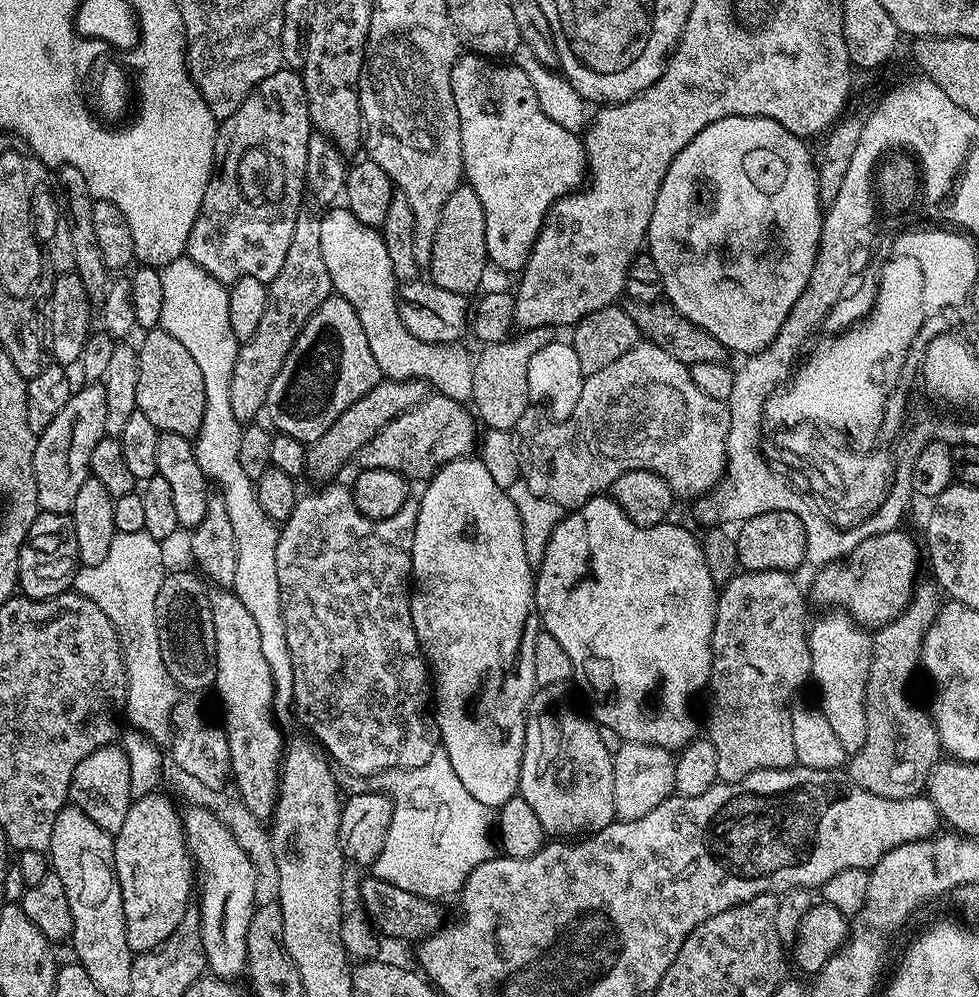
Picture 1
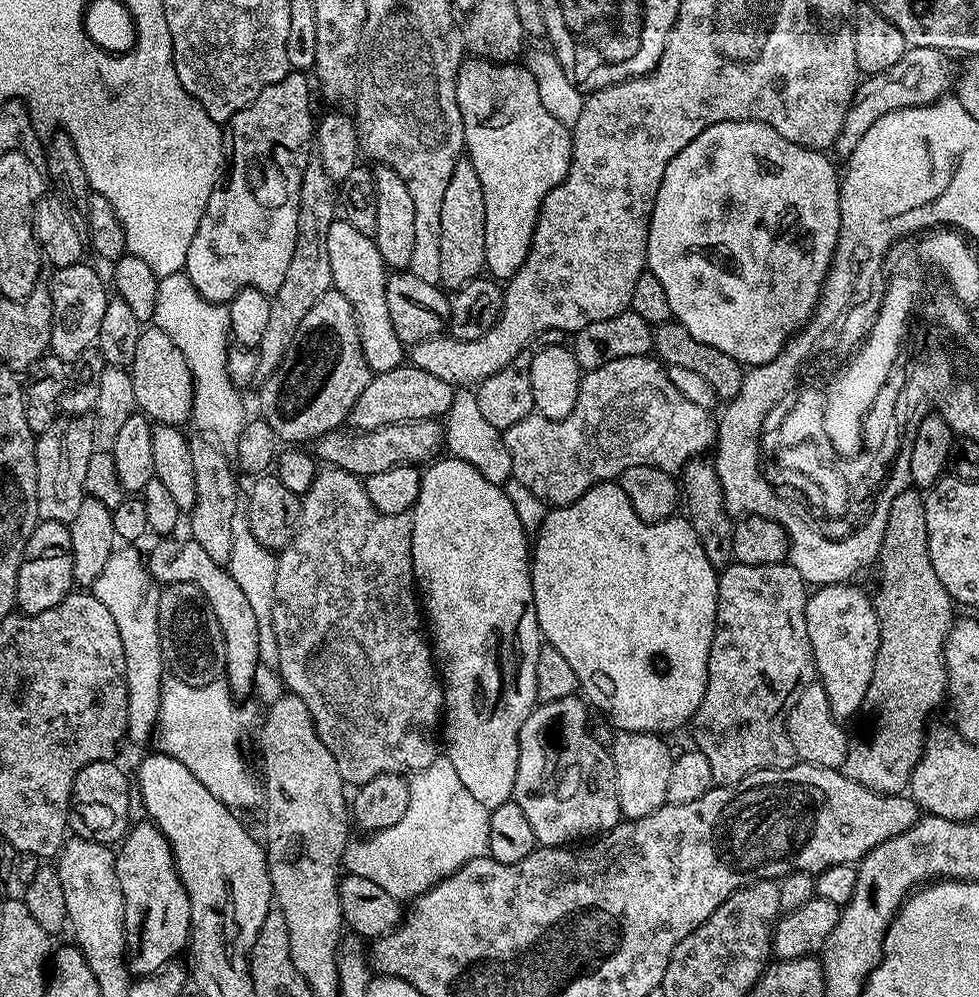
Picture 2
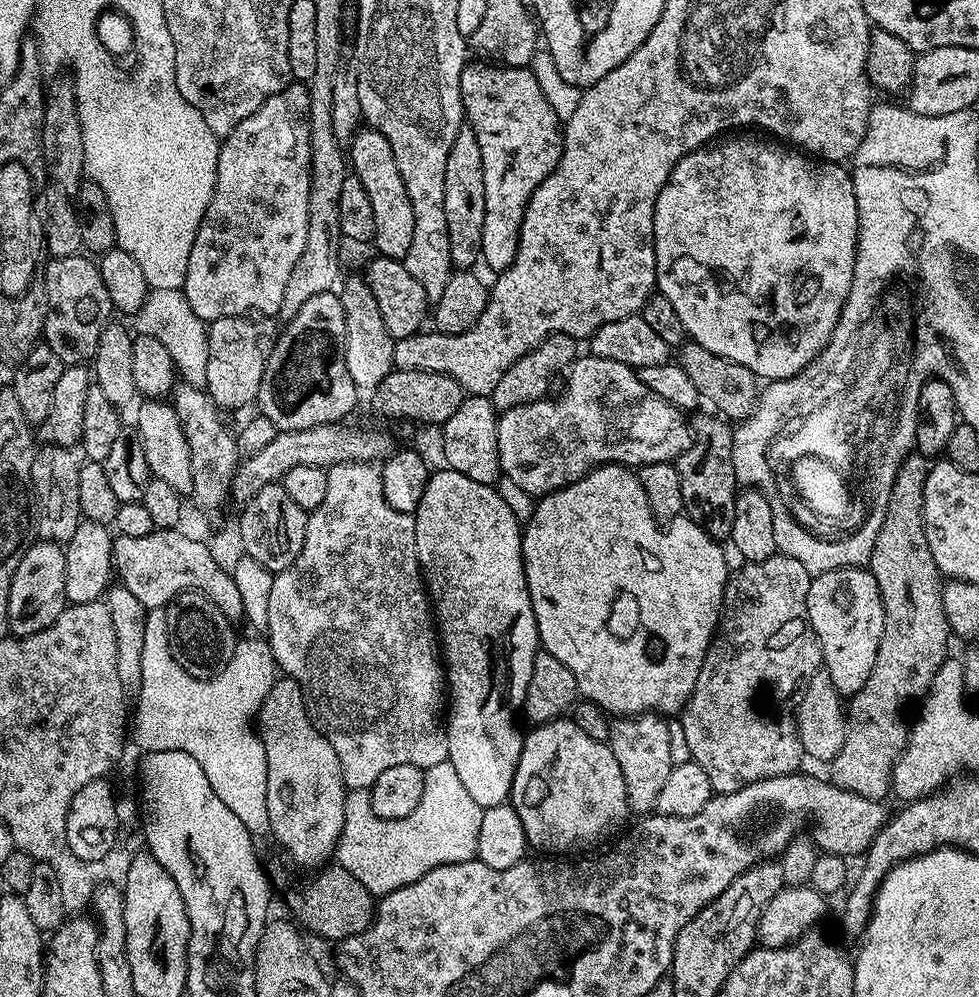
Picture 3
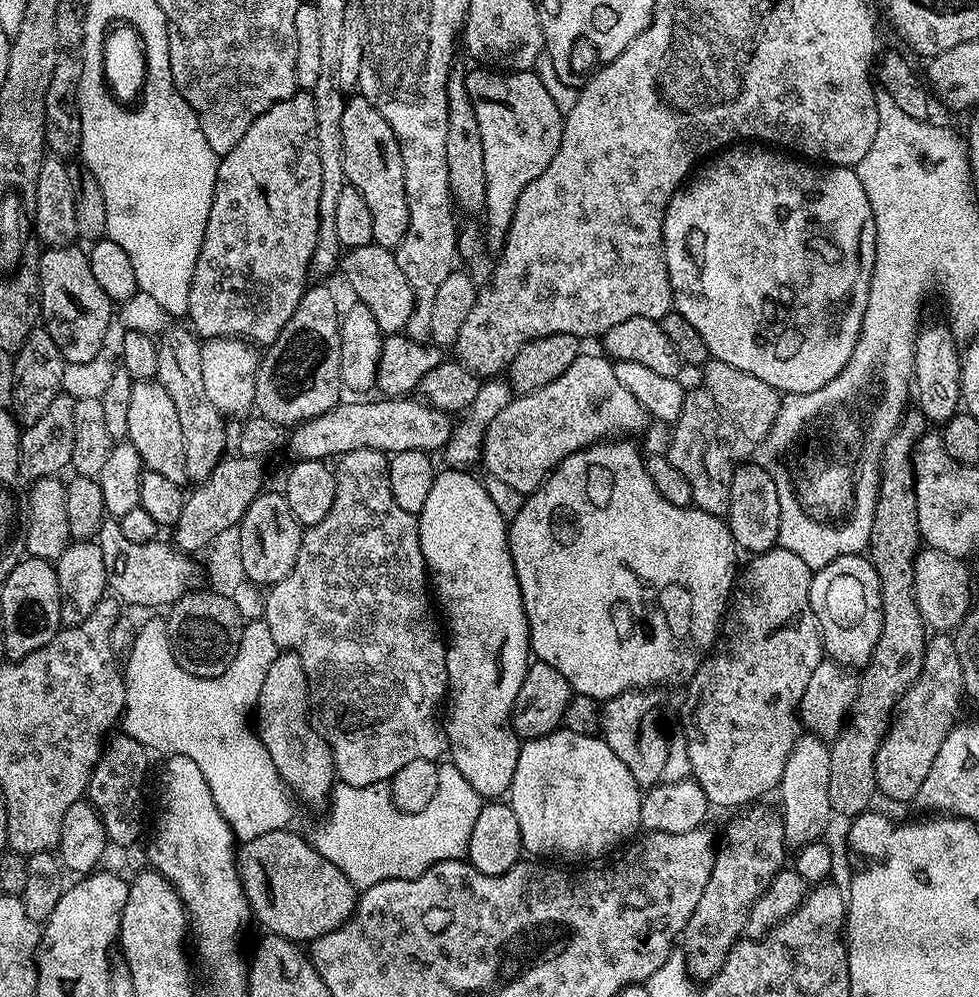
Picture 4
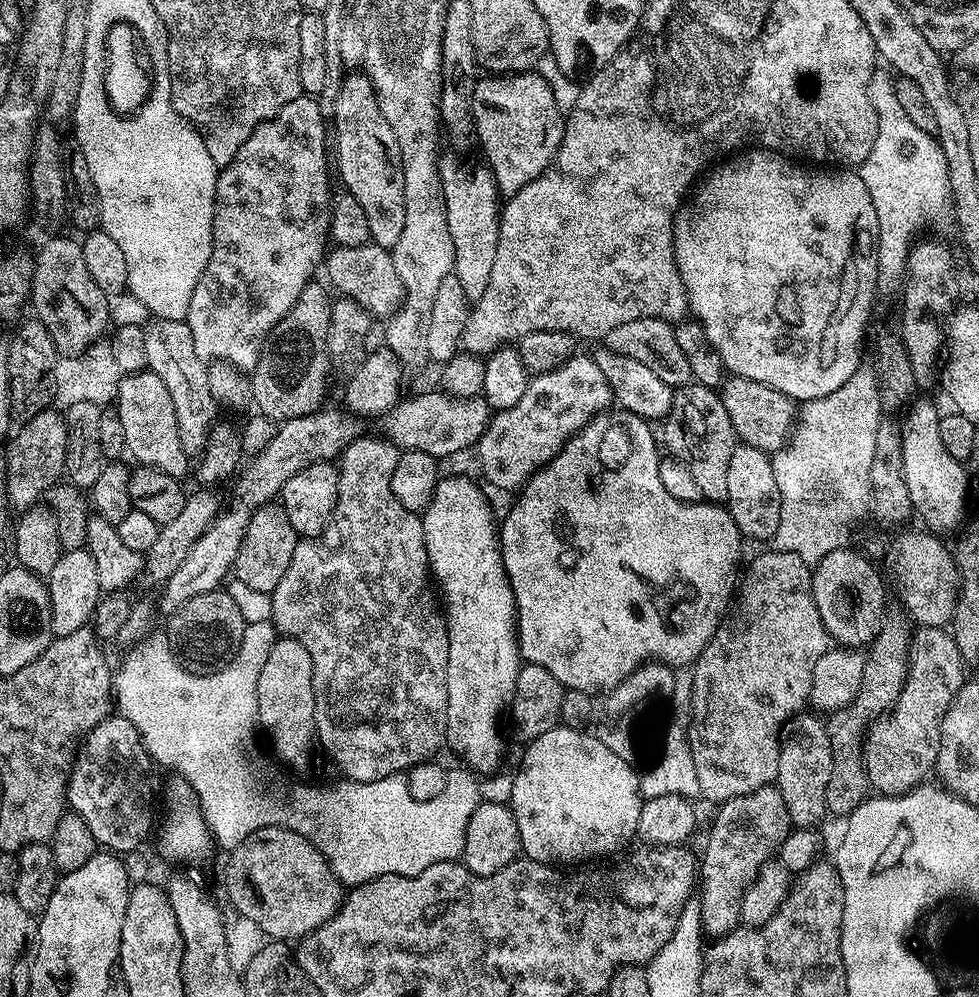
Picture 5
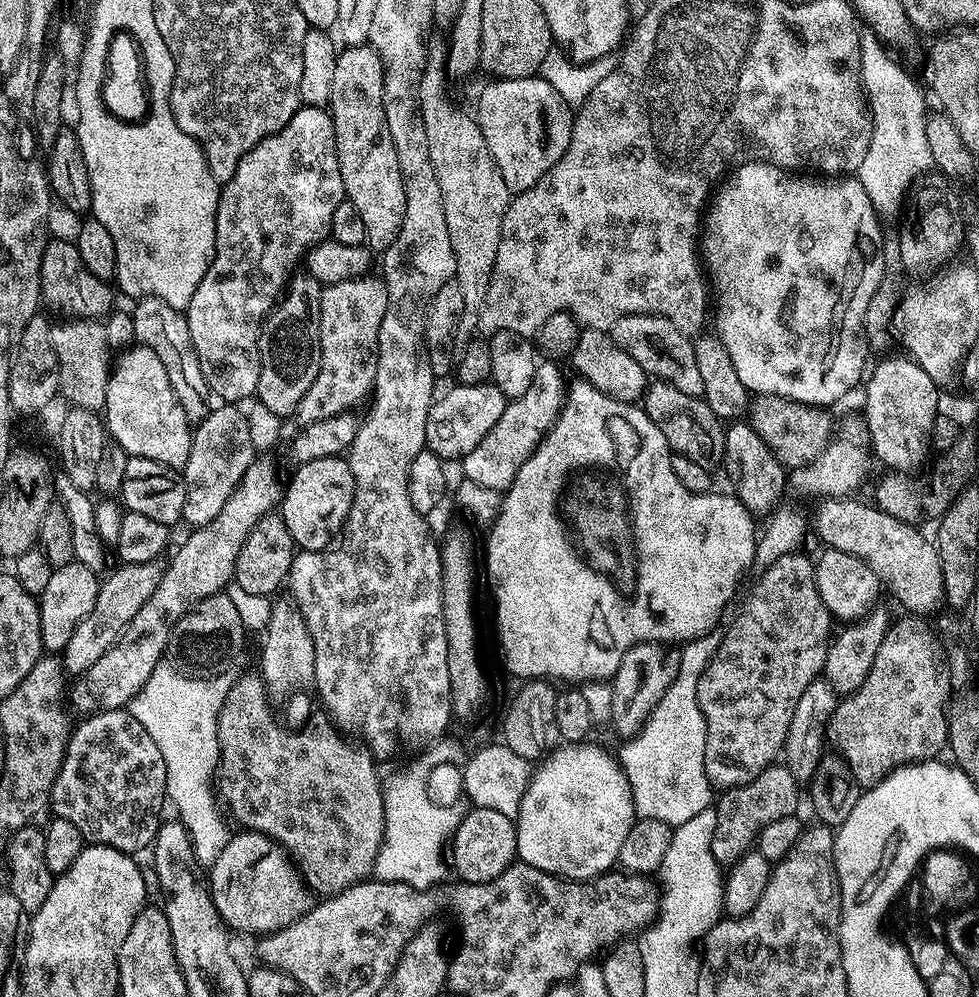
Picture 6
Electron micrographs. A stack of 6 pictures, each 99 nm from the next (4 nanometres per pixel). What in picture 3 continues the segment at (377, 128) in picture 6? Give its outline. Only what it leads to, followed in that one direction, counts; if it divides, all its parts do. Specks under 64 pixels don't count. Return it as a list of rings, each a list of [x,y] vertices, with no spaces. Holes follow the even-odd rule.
[[[361,127],[350,141],[350,168],[358,182],[362,182],[366,194],[370,194],[370,206],[374,210],[372,244],[375,251],[386,258],[403,261],[406,254],[410,254],[410,241],[414,239],[414,206],[410,206],[410,194],[406,194],[406,182],[402,182],[394,150],[390,150],[390,142],[386,142],[379,130]]]

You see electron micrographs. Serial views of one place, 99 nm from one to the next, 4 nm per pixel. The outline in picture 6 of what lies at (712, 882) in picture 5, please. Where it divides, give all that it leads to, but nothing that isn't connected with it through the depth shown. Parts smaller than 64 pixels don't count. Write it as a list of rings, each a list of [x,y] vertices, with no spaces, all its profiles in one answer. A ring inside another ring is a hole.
[[[773,766],[762,770],[758,778],[746,782],[737,788],[726,788],[719,793],[714,807],[718,826],[714,826],[712,853],[722,866],[731,866],[737,860],[753,851],[754,845],[760,839],[760,832],[770,822],[778,822],[778,818],[797,815],[796,807],[800,804],[801,785],[783,766]]]

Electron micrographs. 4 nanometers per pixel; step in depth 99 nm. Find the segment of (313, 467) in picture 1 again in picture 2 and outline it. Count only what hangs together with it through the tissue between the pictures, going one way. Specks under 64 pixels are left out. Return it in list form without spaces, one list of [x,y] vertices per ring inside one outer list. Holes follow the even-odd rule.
[[[401,366],[394,370],[377,372],[372,381],[358,394],[358,402],[350,410],[347,423],[353,424],[356,432],[373,432],[379,428],[385,428],[391,424],[407,424],[410,420],[436,420],[447,417],[452,408],[453,385],[442,382],[442,378],[434,378],[434,374],[426,374],[426,370],[411,366]]]

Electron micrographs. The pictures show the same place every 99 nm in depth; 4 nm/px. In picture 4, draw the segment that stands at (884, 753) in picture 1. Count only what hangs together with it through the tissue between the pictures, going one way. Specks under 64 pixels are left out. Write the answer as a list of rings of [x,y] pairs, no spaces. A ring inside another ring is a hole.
[[[901,420],[890,438],[886,438],[880,459],[880,489],[866,552],[880,579],[884,621],[882,634],[872,651],[872,661],[863,669],[864,677],[859,677],[850,719],[830,744],[830,806],[837,817],[859,816],[871,805],[868,803],[872,796],[877,795],[876,755],[888,732],[896,705],[900,703],[905,690],[918,678],[924,661],[926,625],[914,598],[914,562],[916,553],[922,547],[912,465],[912,451],[922,435],[921,421],[916,420]]]

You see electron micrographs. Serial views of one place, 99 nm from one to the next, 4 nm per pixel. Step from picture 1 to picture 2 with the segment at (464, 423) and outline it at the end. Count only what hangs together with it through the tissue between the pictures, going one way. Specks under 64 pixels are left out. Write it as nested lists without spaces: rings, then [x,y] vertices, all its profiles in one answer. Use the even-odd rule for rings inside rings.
[[[410,420],[407,424],[391,424],[373,432],[356,432],[352,437],[348,437],[344,430],[337,430],[315,441],[314,452],[321,461],[324,459],[325,465],[361,478],[382,474],[382,470],[397,466],[424,466],[437,455],[435,452],[444,440],[444,432],[438,425],[436,420]]]

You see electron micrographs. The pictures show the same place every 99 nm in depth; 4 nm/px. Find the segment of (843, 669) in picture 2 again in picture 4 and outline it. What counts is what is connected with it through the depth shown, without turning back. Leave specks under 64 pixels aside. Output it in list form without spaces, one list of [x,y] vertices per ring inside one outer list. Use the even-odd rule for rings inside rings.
[[[864,554],[843,556],[815,569],[808,597],[820,623],[820,638],[824,641],[825,653],[837,664],[852,670],[867,666],[872,661],[872,651],[882,634],[884,621],[880,579],[871,559]]]

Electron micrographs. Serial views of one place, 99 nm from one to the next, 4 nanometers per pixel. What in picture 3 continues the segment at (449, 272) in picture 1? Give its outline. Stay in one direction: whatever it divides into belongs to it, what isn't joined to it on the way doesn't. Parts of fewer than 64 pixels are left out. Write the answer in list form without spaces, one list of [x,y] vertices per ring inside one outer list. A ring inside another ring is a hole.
[[[470,127],[458,130],[446,158],[446,230],[450,230],[450,258],[456,270],[468,270],[481,259],[482,222],[486,218],[486,182],[482,178],[482,149]]]

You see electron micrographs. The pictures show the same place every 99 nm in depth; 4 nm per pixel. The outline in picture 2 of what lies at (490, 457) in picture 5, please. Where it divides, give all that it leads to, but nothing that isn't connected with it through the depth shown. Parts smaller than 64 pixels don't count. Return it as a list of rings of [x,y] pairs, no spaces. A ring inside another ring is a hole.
[[[651,355],[631,356],[630,358],[618,358],[614,362],[606,362],[594,370],[584,372],[580,377],[580,388],[577,390],[576,404],[563,420],[551,420],[545,414],[533,414],[522,418],[522,422],[503,429],[502,435],[508,453],[513,459],[512,474],[515,480],[522,482],[522,486],[526,486],[526,490],[530,490],[530,494],[534,494],[544,501],[545,505],[559,506],[561,504],[573,504],[575,500],[582,498],[582,494],[586,494],[586,490],[590,490],[595,484],[615,481],[623,472],[630,470],[630,466],[654,466],[663,472],[679,473],[690,458],[703,457],[707,453],[704,451],[707,448],[709,451],[715,445],[718,424],[714,416],[712,420],[712,415],[713,413],[709,409],[694,406],[694,402],[690,402],[690,398],[686,398],[678,390],[678,386],[674,386],[674,382],[670,382],[668,368],[659,359],[653,358]]]

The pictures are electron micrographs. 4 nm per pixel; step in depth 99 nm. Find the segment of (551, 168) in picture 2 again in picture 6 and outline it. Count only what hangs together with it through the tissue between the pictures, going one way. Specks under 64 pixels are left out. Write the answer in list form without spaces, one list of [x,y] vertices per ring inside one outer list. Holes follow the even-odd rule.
[[[539,75],[513,80],[496,78],[488,83],[492,84],[486,85],[476,100],[476,125],[482,130],[482,138],[486,138],[498,170],[502,170],[502,182],[506,182],[509,193],[525,192],[566,154],[572,137],[573,109]]]

